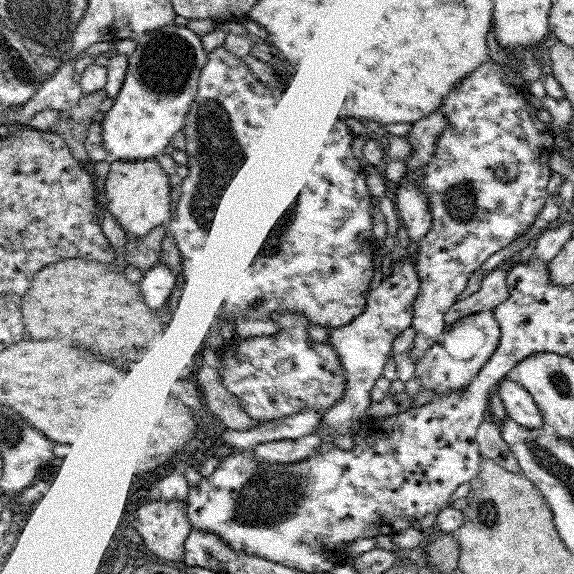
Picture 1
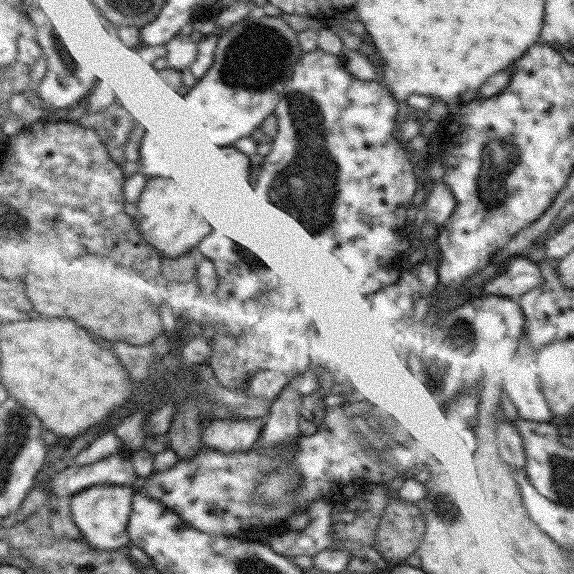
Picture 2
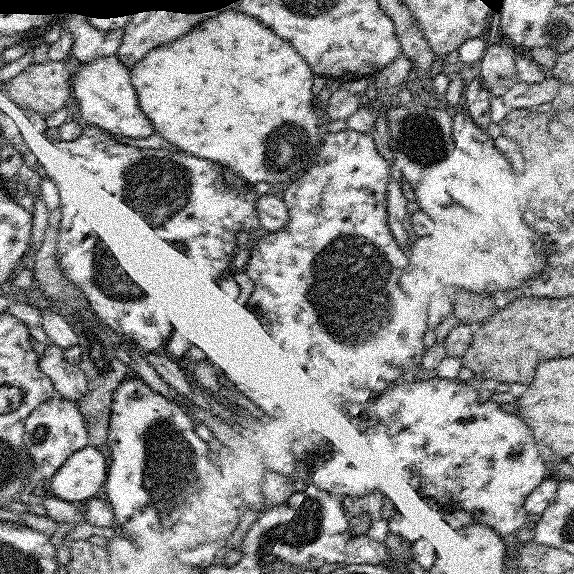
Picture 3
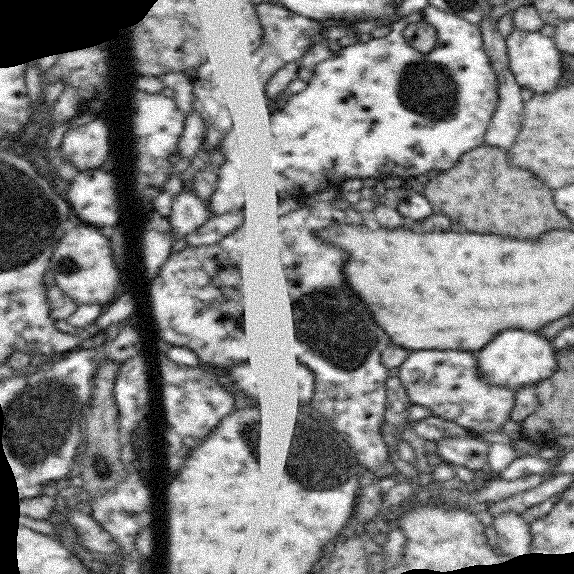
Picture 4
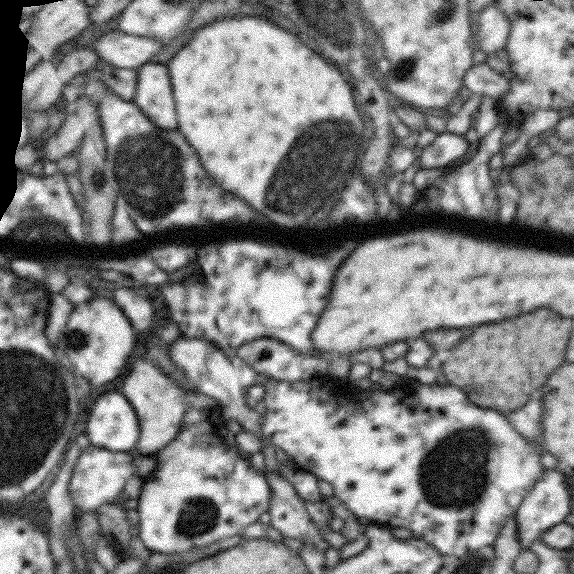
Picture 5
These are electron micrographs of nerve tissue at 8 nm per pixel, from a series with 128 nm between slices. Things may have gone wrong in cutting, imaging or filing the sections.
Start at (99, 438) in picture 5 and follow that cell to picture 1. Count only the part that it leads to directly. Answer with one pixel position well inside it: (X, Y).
(518, 407)

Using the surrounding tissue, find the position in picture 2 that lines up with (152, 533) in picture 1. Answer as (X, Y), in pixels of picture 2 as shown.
(90, 508)

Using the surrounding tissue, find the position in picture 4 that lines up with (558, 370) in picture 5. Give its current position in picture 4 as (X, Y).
(548, 179)

